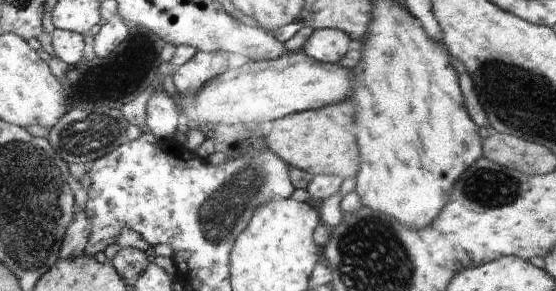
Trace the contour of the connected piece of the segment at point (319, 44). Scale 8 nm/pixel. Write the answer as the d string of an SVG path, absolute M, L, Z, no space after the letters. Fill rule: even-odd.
M317 29L302 47L304 53L324 63L337 64L349 54L353 41L339 29Z

